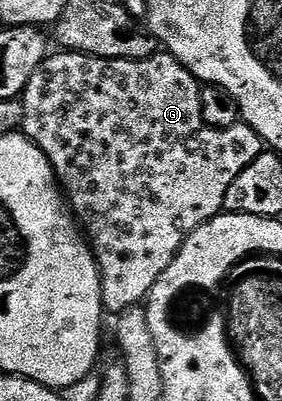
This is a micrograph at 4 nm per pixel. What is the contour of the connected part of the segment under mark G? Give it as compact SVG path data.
M65 51L60 54L61 55L57 55L57 53L50 54L49 58L43 61L43 65L39 65L39 69L35 69L35 77L31 77L31 81L27 81L27 89L19 100L21 104L21 122L19 127L25 136L47 157L47 161L53 167L53 173L57 176L57 182L63 192L64 198L67 200L68 206L71 208L72 214L79 220L80 226L83 228L84 234L91 244L93 257L97 261L97 271L101 274L102 308L104 308L106 312L113 311L112 313L120 313L132 307L142 306L142 304L148 300L155 281L159 281L161 274L171 265L171 261L179 253L179 249L187 241L189 234L195 229L199 229L207 220L222 214L225 198L227 197L227 189L231 189L231 181L235 181L235 177L239 177L239 173L243 173L243 169L247 169L247 165L251 165L251 161L255 161L255 157L259 157L263 154L263 144L261 138L257 136L257 130L244 121L238 121L235 126L228 127L222 131L218 127L207 125L207 121L203 121L203 109L201 108L202 84L174 57L174 55L158 53L152 55L150 59L100 59L94 55L82 55L79 51Z

